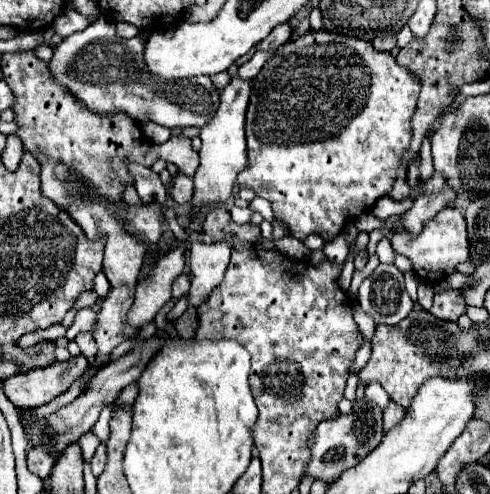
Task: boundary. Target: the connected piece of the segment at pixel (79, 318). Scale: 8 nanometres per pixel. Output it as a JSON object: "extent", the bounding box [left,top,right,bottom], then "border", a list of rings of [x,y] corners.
{"extent":[66,308,96,340],"border":[[[90,308],[80,310],[75,318],[71,327],[66,330],[66,338],[74,340],[77,334],[81,332],[91,332],[93,330],[96,320],[96,313]]]}

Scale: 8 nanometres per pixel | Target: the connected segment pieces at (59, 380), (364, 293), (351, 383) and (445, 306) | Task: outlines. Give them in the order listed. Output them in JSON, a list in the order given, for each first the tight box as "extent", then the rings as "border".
[{"extent":[2,355,88,409],"border":[[[84,355],[66,363],[56,361],[46,369],[34,369],[24,375],[6,377],[2,381],[2,391],[14,403],[14,407],[36,409],[68,391],[70,385],[82,377],[86,369],[88,361]]]},{"extent":[356,263,414,325],"border":[[[382,263],[362,281],[356,299],[376,323],[386,325],[398,325],[414,305],[404,289],[404,275],[394,265]]]},{"extent":[344,373,358,401],"border":[[[349,373],[347,384],[344,390],[344,398],[354,401],[356,399],[356,390],[358,386],[358,375],[357,373]]]},{"extent":[430,291,466,321],"border":[[[442,291],[434,295],[434,305],[430,307],[430,315],[440,321],[458,321],[458,317],[466,311],[466,305],[460,297],[460,291]]]}]

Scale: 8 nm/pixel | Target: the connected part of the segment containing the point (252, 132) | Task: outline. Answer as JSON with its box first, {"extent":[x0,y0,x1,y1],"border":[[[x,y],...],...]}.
{"extent":[238,31,420,241],"border":[[[308,31],[296,39],[288,39],[278,51],[272,53],[272,57],[264,63],[260,73],[252,79],[252,93],[250,93],[250,103],[246,111],[246,139],[248,139],[248,169],[244,169],[238,175],[238,185],[252,189],[258,197],[264,197],[270,201],[272,211],[276,219],[282,219],[290,235],[296,239],[306,239],[310,233],[320,235],[324,241],[332,241],[346,225],[354,223],[362,213],[370,211],[370,207],[384,197],[388,191],[392,191],[396,171],[398,171],[398,161],[402,153],[408,149],[410,139],[412,139],[412,129],[410,121],[416,111],[416,99],[420,93],[420,83],[414,79],[414,75],[396,63],[396,59],[390,53],[380,53],[372,49],[370,41],[348,37],[348,35],[338,35],[330,31]]]}

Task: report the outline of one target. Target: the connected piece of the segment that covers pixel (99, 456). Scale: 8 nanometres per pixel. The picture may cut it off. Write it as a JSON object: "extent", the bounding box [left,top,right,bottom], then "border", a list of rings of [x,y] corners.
{"extent":[90,445,106,477],"border":[[[98,445],[98,449],[96,449],[90,465],[92,465],[94,477],[98,477],[98,475],[104,471],[104,465],[106,465],[106,447],[104,447],[104,445]]]}

